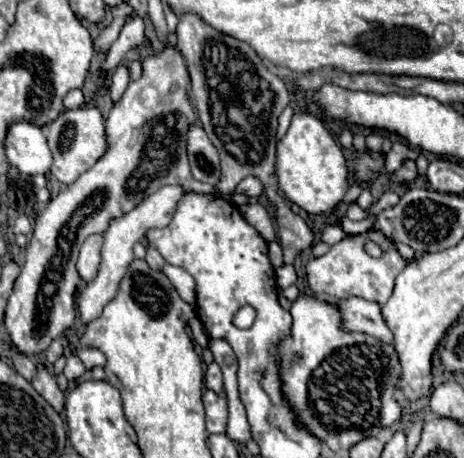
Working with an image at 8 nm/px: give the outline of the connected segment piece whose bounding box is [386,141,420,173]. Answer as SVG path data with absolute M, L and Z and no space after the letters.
M398 141L398 143L392 145L392 151L386 155L386 169L388 169L390 173L394 173L394 171L400 169L400 165L402 165L406 159L416 159L418 155L420 155L418 149L414 149L414 147Z

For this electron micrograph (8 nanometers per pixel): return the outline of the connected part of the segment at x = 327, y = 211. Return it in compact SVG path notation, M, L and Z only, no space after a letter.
M296 113L288 133L278 141L276 175L288 201L312 215L332 215L348 191L348 167L342 149L324 123L308 113Z

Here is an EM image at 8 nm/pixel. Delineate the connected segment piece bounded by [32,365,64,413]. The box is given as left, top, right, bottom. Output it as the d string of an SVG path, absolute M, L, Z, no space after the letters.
M38 365L38 373L36 373L36 379L32 379L32 387L34 387L58 413L64 411L64 393L60 393L60 389L58 389L58 385L56 385L56 379L52 377L52 373L50 373L44 365Z

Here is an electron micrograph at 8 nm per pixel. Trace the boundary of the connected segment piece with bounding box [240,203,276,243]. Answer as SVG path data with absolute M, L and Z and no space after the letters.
M254 203L254 205L242 205L240 211L244 213L244 219L246 219L252 227L256 227L256 229L260 231L260 235L262 235L268 243L276 239L272 219L270 219L270 215L268 215L268 211L266 211L264 205L260 205L260 203Z

